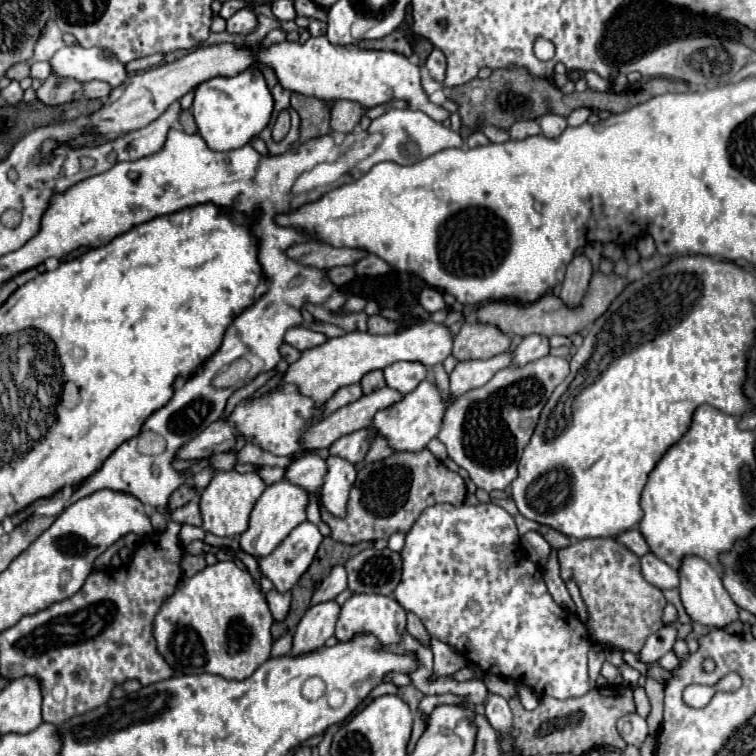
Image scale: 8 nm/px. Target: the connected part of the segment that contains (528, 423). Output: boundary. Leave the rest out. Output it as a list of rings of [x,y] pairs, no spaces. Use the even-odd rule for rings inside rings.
[[[551,354],[523,368],[503,368],[485,386],[451,402],[437,438],[445,444],[449,458],[469,472],[477,488],[485,492],[505,490],[517,476],[517,464],[533,436],[543,406],[567,376],[569,362]]]

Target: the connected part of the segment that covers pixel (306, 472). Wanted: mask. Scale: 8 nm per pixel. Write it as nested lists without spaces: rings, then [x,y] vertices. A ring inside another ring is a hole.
[[[303,456],[295,462],[289,464],[285,472],[285,480],[303,488],[305,492],[317,492],[319,486],[323,484],[323,472],[325,472],[325,462],[317,456]]]

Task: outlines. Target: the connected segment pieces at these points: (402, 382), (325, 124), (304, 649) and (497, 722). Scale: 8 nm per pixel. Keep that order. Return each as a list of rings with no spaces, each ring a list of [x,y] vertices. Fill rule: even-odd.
[[[395,362],[383,372],[387,386],[399,390],[401,394],[413,392],[427,378],[427,366],[421,362]]]
[[[291,94],[291,108],[297,110],[301,118],[299,128],[299,144],[305,144],[313,138],[321,138],[331,134],[329,128],[329,110],[327,104],[319,98],[307,98],[303,94]]]
[[[335,602],[311,606],[297,626],[297,632],[293,636],[291,656],[299,656],[323,648],[327,638],[335,634],[337,618],[339,618],[339,606]]]
[[[487,694],[485,716],[497,732],[507,732],[511,728],[511,708],[507,700],[499,694]]]

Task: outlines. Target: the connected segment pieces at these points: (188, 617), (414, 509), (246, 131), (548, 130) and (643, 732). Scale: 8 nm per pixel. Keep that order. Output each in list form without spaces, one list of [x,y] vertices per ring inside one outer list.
[[[221,560],[205,570],[197,572],[193,578],[185,578],[179,582],[175,594],[163,604],[159,614],[155,616],[155,640],[159,644],[159,652],[163,658],[175,668],[177,674],[221,674],[227,680],[245,680],[261,666],[271,652],[271,624],[273,616],[265,602],[265,596],[249,576],[245,568],[241,568],[233,560]]]
[[[423,448],[421,452],[395,452],[387,460],[369,464],[357,474],[357,480],[351,488],[349,502],[347,502],[347,516],[343,520],[333,518],[323,508],[321,508],[321,518],[323,522],[329,524],[331,538],[337,542],[357,544],[363,540],[379,540],[379,538],[387,540],[393,532],[407,532],[411,524],[417,520],[417,516],[433,504],[447,502],[453,506],[461,506],[465,502],[465,494],[467,494],[467,488],[465,488],[463,478],[457,472],[451,472],[443,462],[439,462],[427,448]]]
[[[249,66],[235,76],[215,76],[195,90],[193,100],[193,116],[203,140],[207,140],[209,148],[215,150],[233,150],[249,144],[251,138],[259,136],[259,132],[269,124],[273,114],[273,94],[261,74],[259,68]]]
[[[547,114],[539,118],[539,126],[541,126],[541,134],[547,138],[557,138],[565,128],[567,128],[567,120],[563,116],[555,116],[555,114]]]
[[[627,714],[617,722],[617,730],[627,744],[641,746],[647,738],[647,722],[639,714]]]

